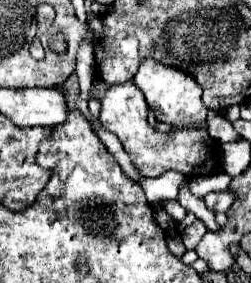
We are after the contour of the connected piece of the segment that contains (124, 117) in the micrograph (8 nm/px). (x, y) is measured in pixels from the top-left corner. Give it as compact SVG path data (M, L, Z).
M133 82L109 86L101 98L101 126L121 140L125 152L143 176L159 176L167 170L181 170L187 176L207 176L221 166L221 146L217 140L211 140L207 128L189 126L163 134L149 126L147 114L149 108L143 92Z

